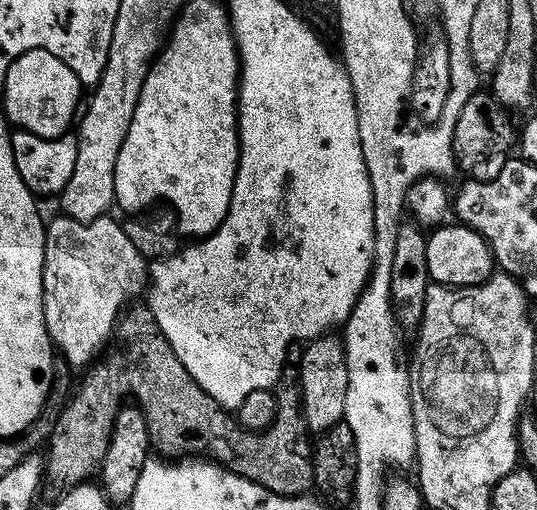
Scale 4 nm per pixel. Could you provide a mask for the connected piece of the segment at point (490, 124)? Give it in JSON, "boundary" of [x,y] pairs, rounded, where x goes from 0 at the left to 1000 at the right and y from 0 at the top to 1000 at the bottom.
{"boundary":[[[883,180],[881,186],[870,196],[870,204],[862,204],[862,220],[855,220],[855,235],[847,243],[847,259],[844,267],[844,298],[847,304],[849,324],[858,325],[858,333],[866,339],[868,351],[885,357],[911,357],[918,351],[918,343],[926,335],[935,333],[940,320],[948,316],[952,308],[952,296],[959,286],[959,251],[955,259],[955,247],[948,241],[950,225],[942,222],[931,200],[918,190],[916,182]]]}

